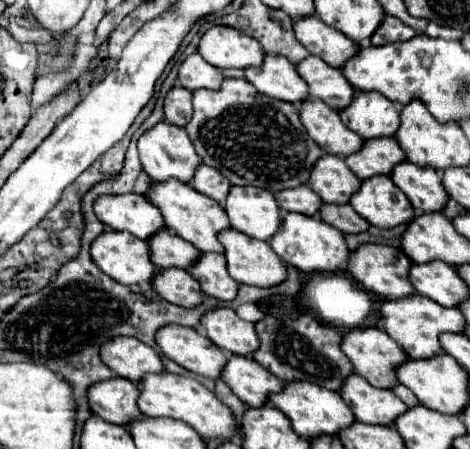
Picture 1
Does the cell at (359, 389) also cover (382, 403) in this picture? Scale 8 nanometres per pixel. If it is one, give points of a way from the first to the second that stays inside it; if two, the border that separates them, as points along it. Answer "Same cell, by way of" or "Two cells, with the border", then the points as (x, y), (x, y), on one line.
Same cell, by way of (370, 392), (380, 405)

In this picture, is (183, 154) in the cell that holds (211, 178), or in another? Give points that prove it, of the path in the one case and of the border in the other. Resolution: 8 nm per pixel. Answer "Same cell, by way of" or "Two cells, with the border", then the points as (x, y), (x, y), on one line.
Two cells, with the border (190, 183), (191, 178), (193, 178), (194, 176), (196, 167), (198, 167), (198, 165), (201, 165), (203, 162)

